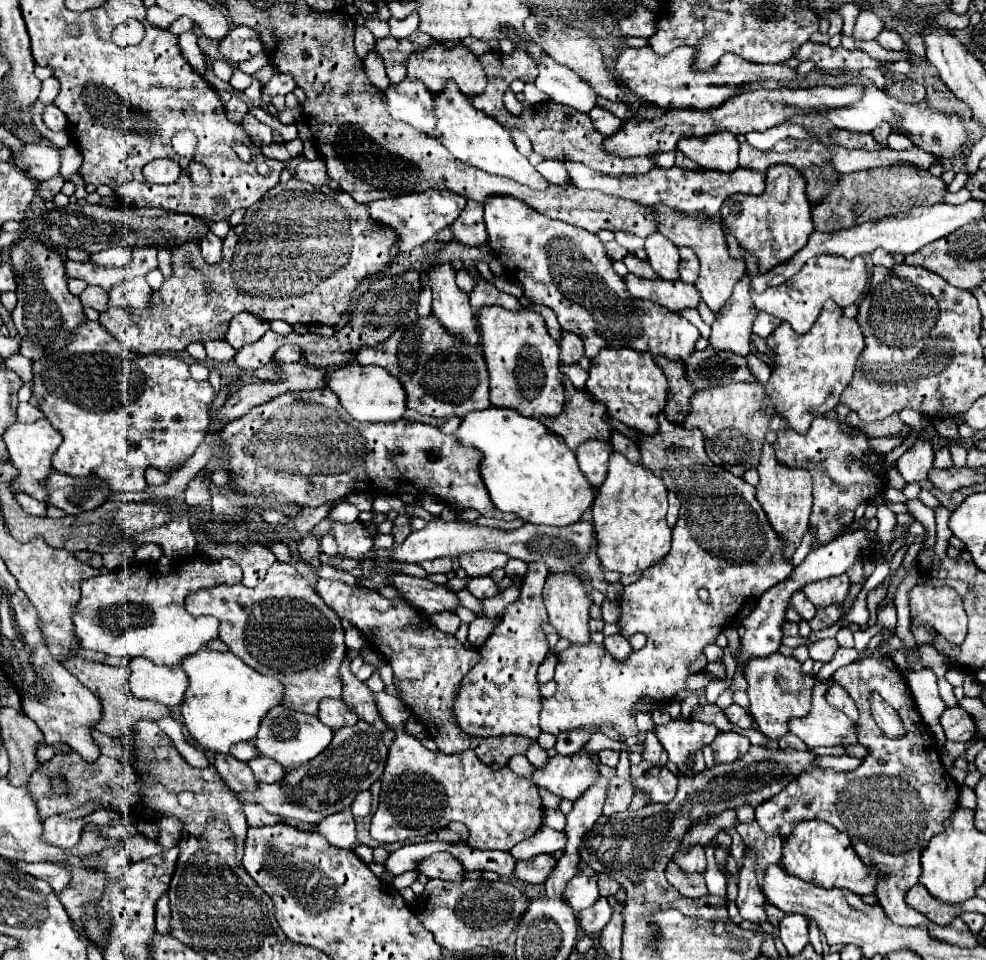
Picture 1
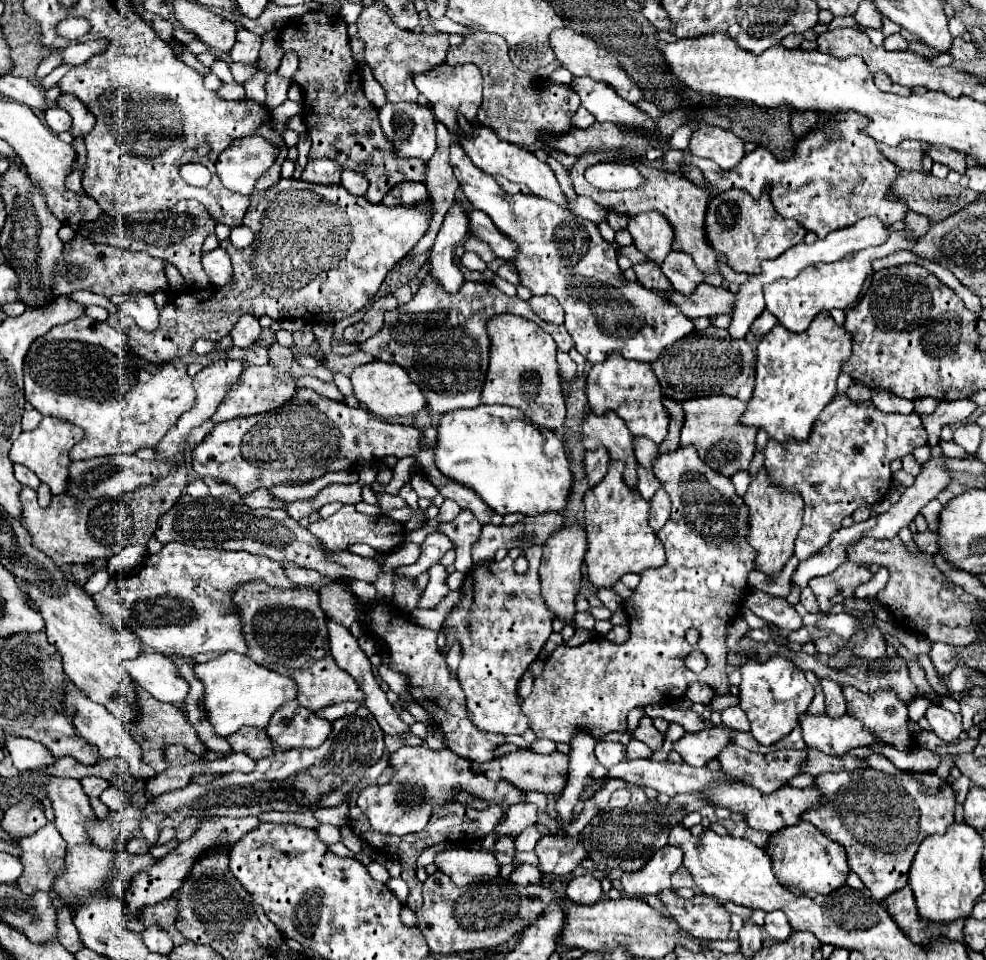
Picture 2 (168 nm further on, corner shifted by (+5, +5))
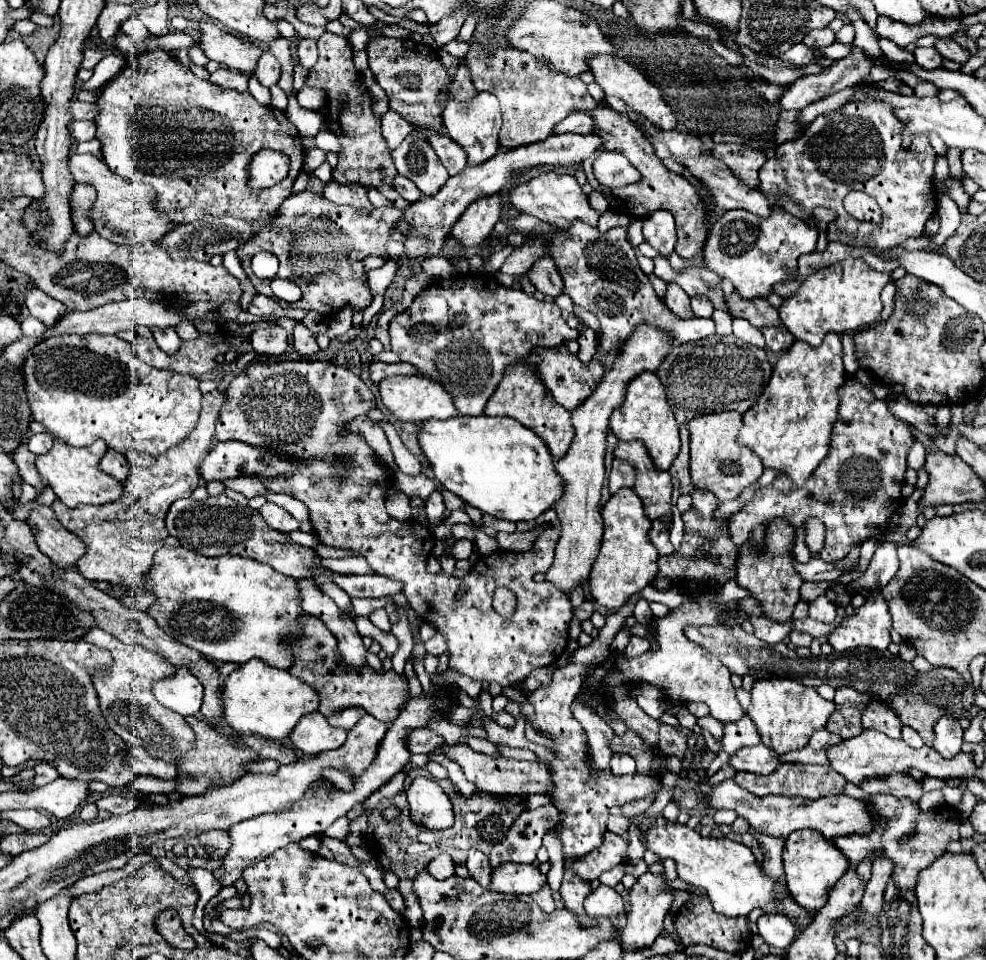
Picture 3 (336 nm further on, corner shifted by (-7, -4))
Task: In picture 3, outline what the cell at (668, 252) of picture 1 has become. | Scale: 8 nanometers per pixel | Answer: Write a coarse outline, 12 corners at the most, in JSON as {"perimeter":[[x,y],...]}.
{"perimeter":[[668,211],[644,219],[644,241],[662,257],[676,247],[676,223]]}

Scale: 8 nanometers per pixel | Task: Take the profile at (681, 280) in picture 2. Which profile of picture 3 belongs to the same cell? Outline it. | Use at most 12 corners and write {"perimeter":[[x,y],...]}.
{"perimeter":[[704,295],[692,297],[698,317],[712,317],[714,307]]}

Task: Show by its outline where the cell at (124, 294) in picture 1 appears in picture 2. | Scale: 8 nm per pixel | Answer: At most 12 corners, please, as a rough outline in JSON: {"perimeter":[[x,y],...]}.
{"perimeter":[[142,292],[124,302],[122,312],[142,330],[158,328],[154,298]]}

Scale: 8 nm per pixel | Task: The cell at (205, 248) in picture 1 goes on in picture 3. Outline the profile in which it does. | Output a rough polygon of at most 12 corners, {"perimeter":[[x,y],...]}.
{"perimeter":[[256,293],[248,305],[252,315],[290,317],[302,321],[302,309],[282,309],[274,299]]}

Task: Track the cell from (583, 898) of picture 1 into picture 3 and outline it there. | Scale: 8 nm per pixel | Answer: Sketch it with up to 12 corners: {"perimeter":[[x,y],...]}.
{"perimeter":[[608,885],[594,889],[584,909],[626,925],[624,901]]}

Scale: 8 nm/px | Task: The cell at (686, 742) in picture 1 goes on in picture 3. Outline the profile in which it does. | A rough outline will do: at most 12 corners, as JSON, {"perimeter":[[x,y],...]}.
{"perimeter":[[766,745],[740,747],[730,759],[736,771],[766,775],[778,755]]}

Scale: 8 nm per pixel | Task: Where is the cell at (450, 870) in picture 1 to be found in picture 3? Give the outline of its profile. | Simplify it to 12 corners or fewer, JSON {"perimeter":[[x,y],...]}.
{"perimeter":[[502,863],[490,891],[536,893],[546,875],[536,865]]}

